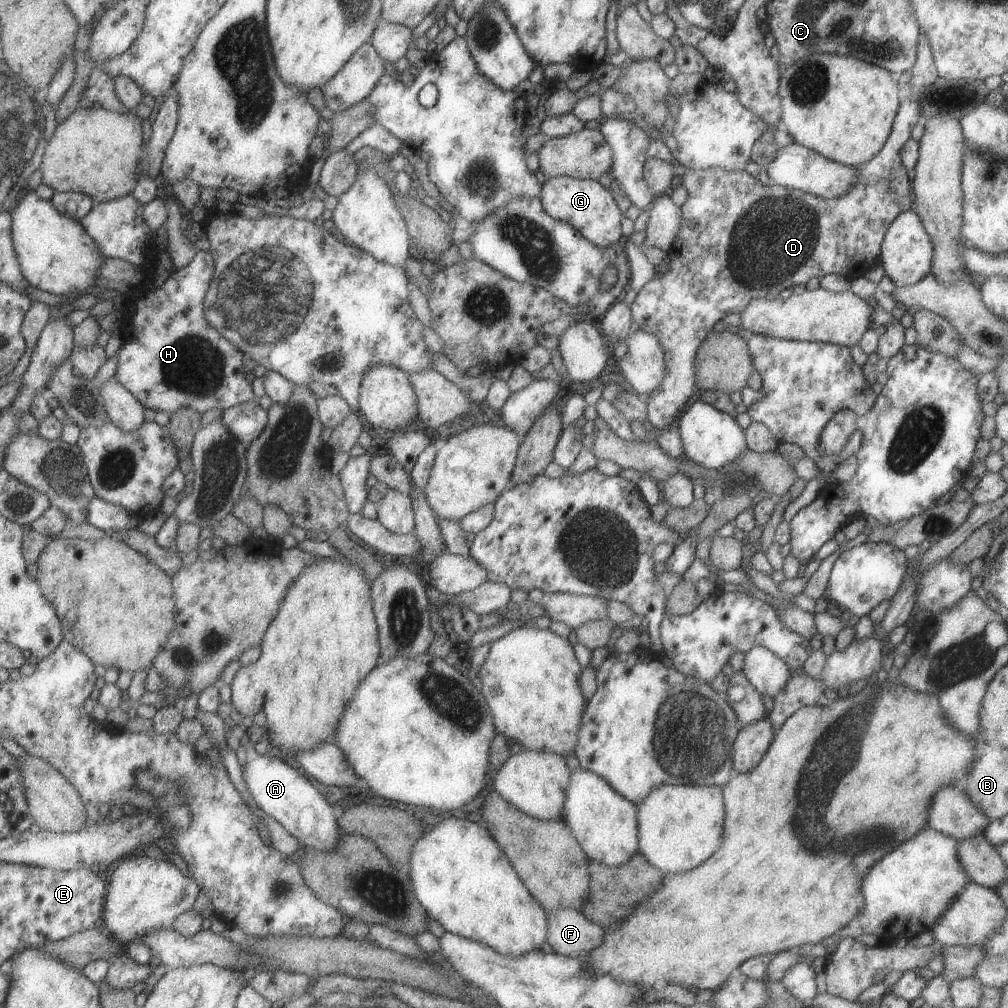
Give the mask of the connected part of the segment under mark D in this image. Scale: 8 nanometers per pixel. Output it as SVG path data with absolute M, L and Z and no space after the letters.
M927 35L918 36L911 78L901 88L901 101L892 129L880 151L871 160L856 167L856 183L843 196L824 199L815 195L770 184L763 185L747 171L724 171L721 167L687 169L681 178L686 199L680 206L682 221L666 255L667 269L655 275L638 290L629 305L632 322L652 335L664 353L665 377L658 388L647 398L646 425L651 434L670 428L685 407L698 393L694 380L694 359L699 344L712 330L713 325L730 313L743 313L753 299L775 299L783 289L805 284L813 276L834 275L848 280L862 277L879 262L879 253L887 227L895 217L912 208L912 188L907 179L906 168L899 156L901 147L909 140L909 132L915 124L924 125L926 118L919 112L916 98L922 86L935 77L935 63Z

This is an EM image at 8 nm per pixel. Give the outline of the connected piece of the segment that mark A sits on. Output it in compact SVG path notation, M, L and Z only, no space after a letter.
M258 753L255 758L246 762L241 771L245 787L257 807L293 836L299 847L310 847L317 851L335 848L339 834L342 833L337 826L338 813L303 774L299 774L279 759Z

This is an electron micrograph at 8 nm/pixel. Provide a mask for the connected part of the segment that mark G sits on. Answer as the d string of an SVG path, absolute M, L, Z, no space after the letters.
M563 175L549 177L540 187L539 200L543 210L552 219L576 228L585 239L597 247L608 247L623 240L619 225L622 212L619 211L609 189L605 189L596 180Z

